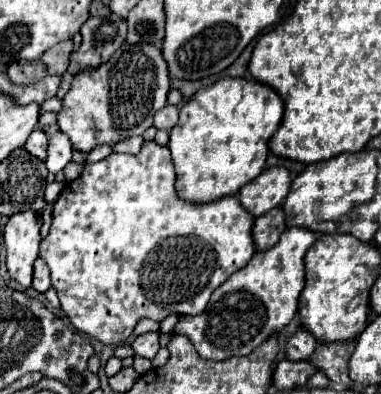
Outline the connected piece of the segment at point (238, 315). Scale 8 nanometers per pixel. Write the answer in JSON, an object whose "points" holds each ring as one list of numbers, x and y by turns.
{"points":[[304,227,286,229,274,247,256,251,246,267,230,275,230,279,214,291,202,315,180,317,174,333,186,335,204,359,222,361,252,353,270,333,280,331,296,315,298,297,304,289,304,255,316,239,318,233,306,231]]}

